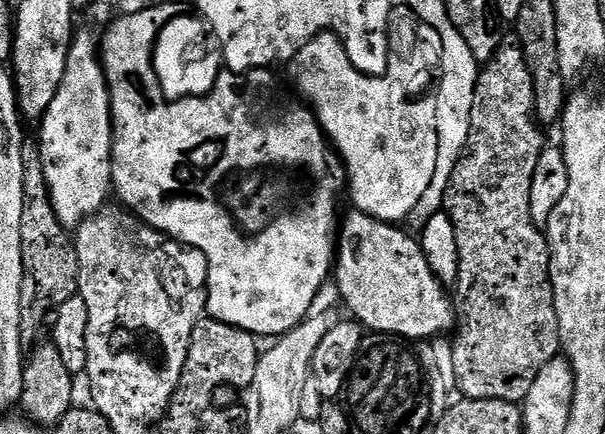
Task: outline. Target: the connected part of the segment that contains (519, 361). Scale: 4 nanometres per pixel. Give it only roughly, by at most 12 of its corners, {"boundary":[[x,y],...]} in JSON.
{"boundary":[[515,34],[446,193],[455,387],[520,404],[562,352],[546,147]]}

